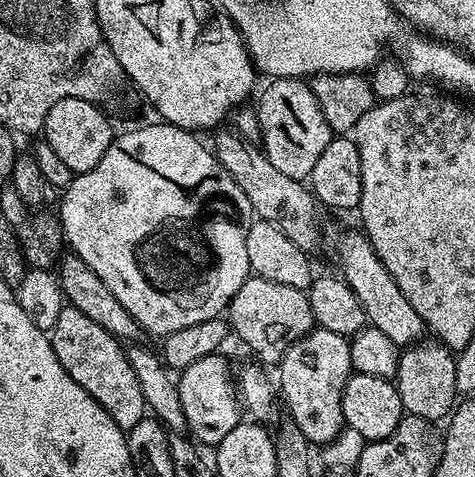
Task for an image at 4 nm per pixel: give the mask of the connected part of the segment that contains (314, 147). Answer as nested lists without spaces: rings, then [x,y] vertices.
[[[273,78],[267,84],[269,86],[260,94],[260,103],[256,102],[254,106],[261,122],[258,137],[264,155],[282,176],[307,179],[318,156],[322,156],[322,148],[330,144],[333,132],[323,119],[322,108],[318,108],[318,100],[314,100],[312,87],[305,79]]]

